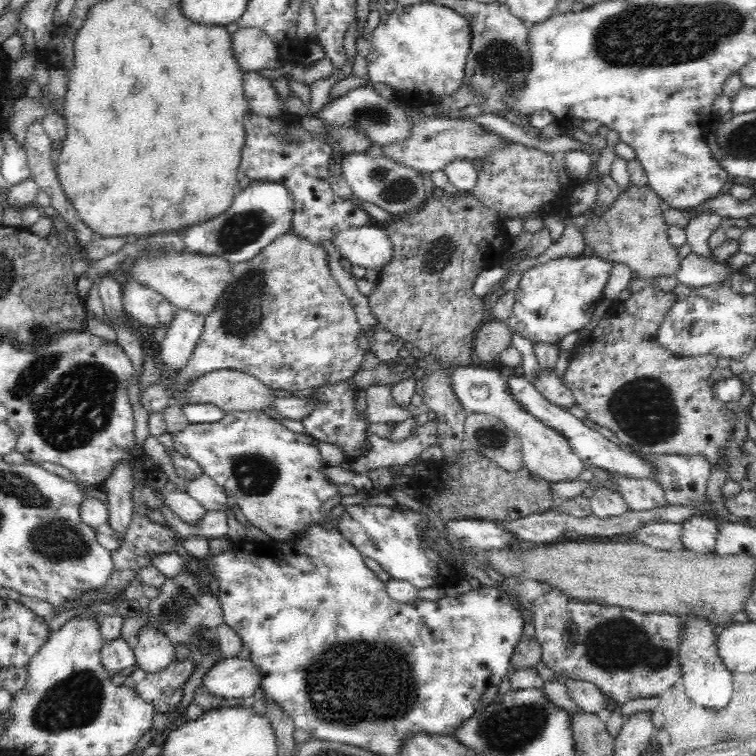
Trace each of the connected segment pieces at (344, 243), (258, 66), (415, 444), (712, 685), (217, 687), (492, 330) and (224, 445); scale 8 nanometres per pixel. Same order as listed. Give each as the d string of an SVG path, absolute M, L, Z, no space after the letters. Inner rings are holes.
M372 222L336 229L332 233L331 243L340 250L341 260L349 260L353 265L377 272L392 254L388 235L382 226Z
M241 28L233 34L233 52L242 72L277 69L286 63L260 28Z
M425 417L420 419L406 438L399 441L386 439L378 434L368 434L372 441L372 450L367 457L362 457L350 462L348 472L354 474L368 474L378 468L397 465L412 465L414 459L421 456L427 447L436 444L438 418L429 420Z
M700 613L684 614L681 622L677 662L680 665L685 692L699 710L706 707L715 711L723 707L730 700L733 691L732 673L720 657L719 636L716 634L715 625Z
M224 658L204 674L203 685L214 696L250 698L260 688L259 670L250 659Z
M492 317L484 320L474 334L474 351L476 363L497 365L499 354L510 346L512 340L512 329L507 321Z
M262 410L232 411L218 422L188 423L182 430L174 431L171 436L174 450L196 461L201 470L222 487L226 496L238 504L246 520L266 533L271 541L286 542L312 522L326 520L324 504L339 495L336 485L330 483L322 473L322 469L328 466L323 464L318 449L311 443L314 438L287 429Z

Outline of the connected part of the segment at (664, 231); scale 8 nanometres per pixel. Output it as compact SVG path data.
M630 181L625 189L619 189L618 196L605 207L593 210L585 222L585 225L579 229L581 237L590 250L592 256L613 262L613 264L625 264L634 272L638 272L638 278L656 280L662 276L675 276L679 257L677 250L668 242L668 224L664 219L664 208L667 207L660 195L650 187L650 185L636 185Z

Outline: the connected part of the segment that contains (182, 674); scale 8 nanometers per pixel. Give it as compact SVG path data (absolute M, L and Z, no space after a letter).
M174 657L166 668L150 673L140 665L134 665L132 674L126 676L124 685L138 691L155 712L172 713L182 700L182 688L192 674L194 664L188 658Z

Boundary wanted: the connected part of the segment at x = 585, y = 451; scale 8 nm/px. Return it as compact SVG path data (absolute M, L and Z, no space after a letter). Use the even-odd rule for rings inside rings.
M504 370L502 374L504 374L503 380L505 380L508 394L519 406L519 410L526 412L526 414L529 414L532 418L541 422L546 428L563 436L585 465L593 465L606 471L616 471L626 477L646 477L653 481L649 464L646 464L641 458L629 452L624 452L623 448L610 442L604 435L596 431L596 429L586 425L584 421L574 416L572 412L568 412L567 409L548 401L548 399L534 387L534 383L528 382L524 376L518 376L518 374L510 372L510 370Z

